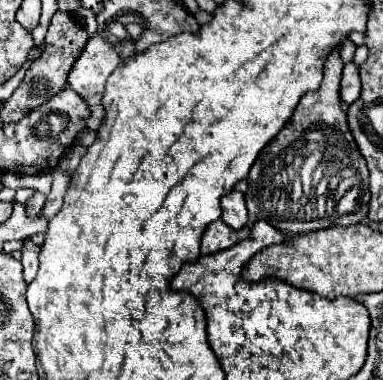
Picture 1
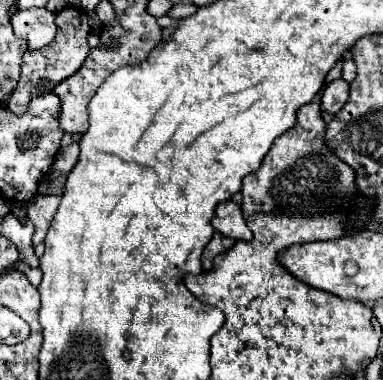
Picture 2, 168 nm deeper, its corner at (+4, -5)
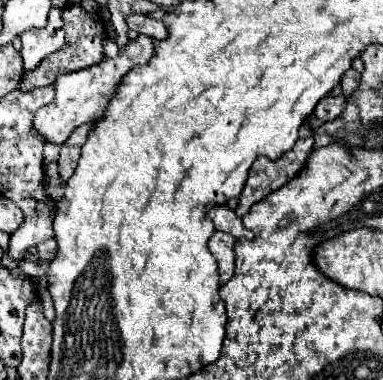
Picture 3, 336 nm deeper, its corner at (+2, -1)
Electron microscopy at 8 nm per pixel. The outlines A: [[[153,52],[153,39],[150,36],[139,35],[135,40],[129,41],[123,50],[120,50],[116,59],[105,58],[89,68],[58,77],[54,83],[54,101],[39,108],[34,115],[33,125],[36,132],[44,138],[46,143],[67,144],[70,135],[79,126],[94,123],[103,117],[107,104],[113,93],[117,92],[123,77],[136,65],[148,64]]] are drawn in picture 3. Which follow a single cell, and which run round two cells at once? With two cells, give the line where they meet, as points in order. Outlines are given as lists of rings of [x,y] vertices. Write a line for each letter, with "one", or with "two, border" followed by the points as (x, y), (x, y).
A: one

